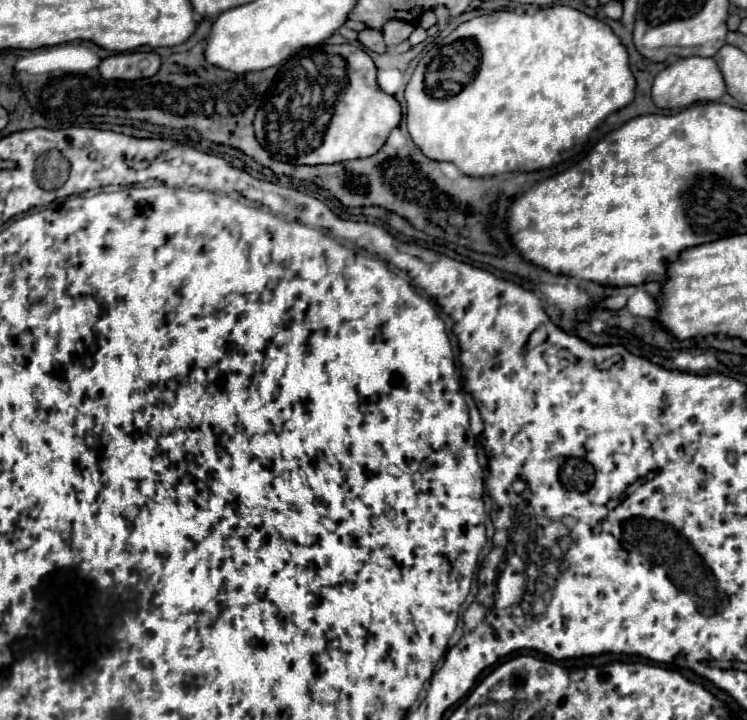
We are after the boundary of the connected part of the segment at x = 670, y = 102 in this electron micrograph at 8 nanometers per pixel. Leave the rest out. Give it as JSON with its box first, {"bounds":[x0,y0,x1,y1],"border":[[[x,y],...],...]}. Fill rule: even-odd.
{"bounds":[652,58,726,110],"border":[[[676,58],[670,66],[666,66],[652,84],[652,100],[662,110],[678,110],[686,108],[694,102],[712,102],[718,100],[726,92],[724,78],[712,58]]]}

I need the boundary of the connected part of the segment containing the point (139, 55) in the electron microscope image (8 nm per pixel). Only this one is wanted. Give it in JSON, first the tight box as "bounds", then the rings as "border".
{"bounds":[98,52,160,80],"border":[[[126,52],[104,58],[98,66],[104,80],[140,80],[150,78],[160,68],[156,52]]]}

